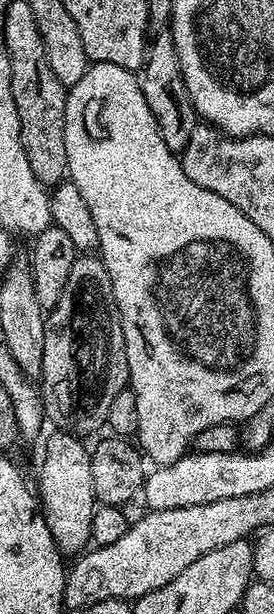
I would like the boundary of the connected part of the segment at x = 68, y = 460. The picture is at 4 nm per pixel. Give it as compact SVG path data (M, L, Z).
M58 429L52 433L49 439L44 439L45 455L41 458L41 475L35 488L39 493L41 513L45 515L45 523L58 550L65 556L77 556L90 545L91 516L99 505L95 484L91 484L91 450L81 443L84 441L78 435Z

